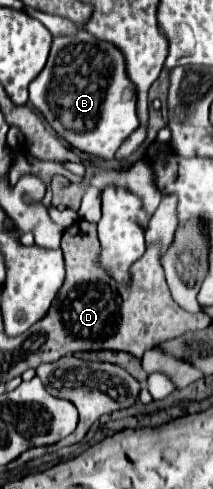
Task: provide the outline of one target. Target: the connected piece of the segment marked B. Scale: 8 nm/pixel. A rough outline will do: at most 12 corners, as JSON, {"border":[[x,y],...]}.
{"border":[[54,37],[30,103],[74,149],[112,159],[138,127],[122,53]]}

